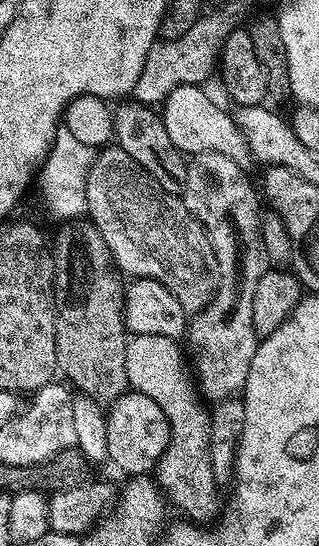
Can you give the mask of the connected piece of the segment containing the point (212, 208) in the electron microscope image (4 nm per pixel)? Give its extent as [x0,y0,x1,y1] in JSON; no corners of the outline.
[183,150,271,404]

